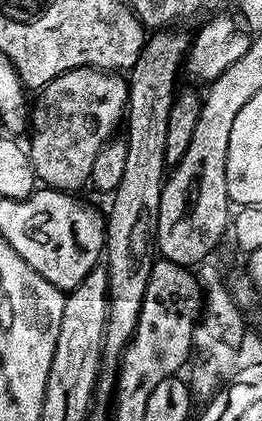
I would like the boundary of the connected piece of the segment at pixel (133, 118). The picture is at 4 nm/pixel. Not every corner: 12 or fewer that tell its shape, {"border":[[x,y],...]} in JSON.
{"border":[[157,30],[128,69],[127,163],[105,220],[106,365],[155,259],[167,117],[191,43]]}

